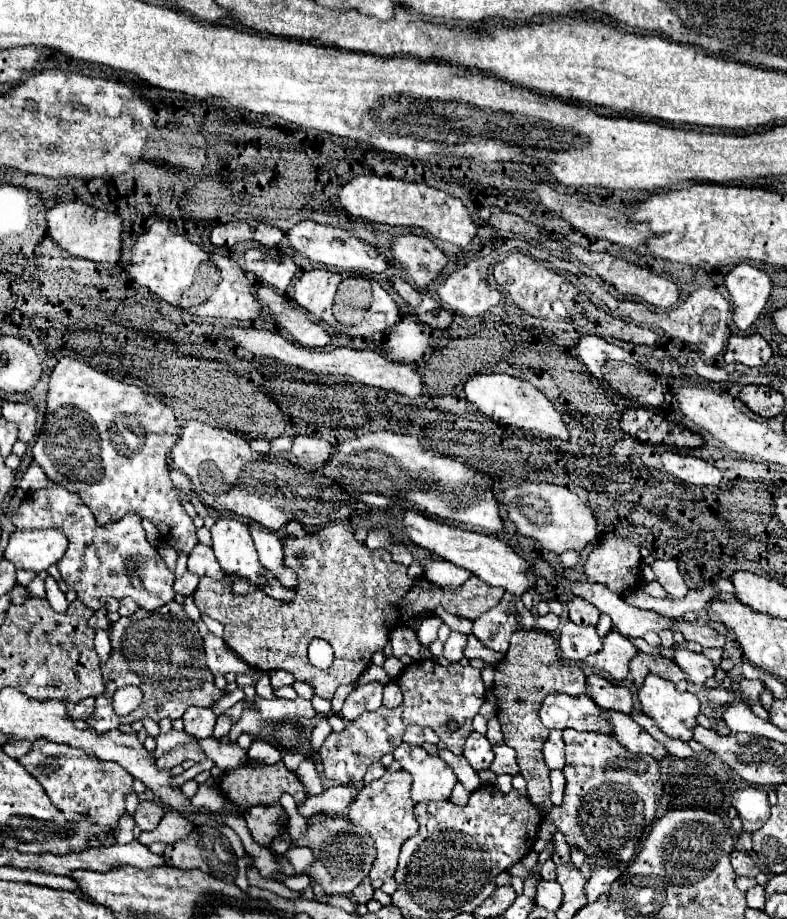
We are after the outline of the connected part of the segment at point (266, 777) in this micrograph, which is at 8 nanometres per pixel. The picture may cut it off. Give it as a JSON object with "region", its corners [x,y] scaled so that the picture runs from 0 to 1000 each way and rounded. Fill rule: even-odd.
{"region":[[[360,829],[352,831],[334,831],[334,834],[319,834],[319,831],[309,831],[301,838],[294,838],[288,842],[283,842],[281,847],[281,862],[283,866],[296,873],[304,879],[321,879],[321,877],[342,877],[347,873],[352,873],[357,868],[357,864],[370,864],[375,868],[375,873],[388,871],[388,862],[385,862],[385,853],[377,849],[377,844],[372,840],[367,840],[362,836]]]}

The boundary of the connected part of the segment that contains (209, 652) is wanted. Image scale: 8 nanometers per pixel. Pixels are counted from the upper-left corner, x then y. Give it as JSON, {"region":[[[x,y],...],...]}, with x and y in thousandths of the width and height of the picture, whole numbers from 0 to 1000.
{"region":[[[263,688],[260,692],[260,714],[263,725],[271,733],[281,736],[286,736],[288,731],[311,731],[316,736],[321,733],[321,729],[314,723],[309,723],[309,718],[304,718],[304,714],[299,714],[299,709],[288,705],[288,701],[283,701],[283,696],[268,688]]]}

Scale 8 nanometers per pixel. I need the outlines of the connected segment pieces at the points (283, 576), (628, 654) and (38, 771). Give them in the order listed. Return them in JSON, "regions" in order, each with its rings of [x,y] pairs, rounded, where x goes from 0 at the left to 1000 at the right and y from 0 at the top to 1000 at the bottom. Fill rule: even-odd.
{"regions":[[[[319,572],[319,583],[324,588],[324,596],[329,601],[332,614],[362,638],[362,640],[375,640],[380,635],[380,627],[360,614],[360,594],[355,585],[347,579],[339,579],[337,575]]],[[[776,688],[766,694],[766,705],[751,714],[746,714],[743,723],[756,725],[761,729],[769,729],[776,733],[784,742],[797,738],[799,720],[804,714],[809,714],[812,707],[799,699],[799,694],[789,692],[787,688]]],[[[47,805],[39,818],[22,825],[22,829],[57,857],[62,871],[80,884],[85,894],[98,897],[100,887],[111,888],[117,897],[123,897],[123,905],[113,903],[116,910],[146,903],[151,890],[159,886],[159,866],[169,862],[169,844],[161,842],[146,829],[128,829],[105,818],[93,818],[75,810],[62,810],[60,805]]]]}

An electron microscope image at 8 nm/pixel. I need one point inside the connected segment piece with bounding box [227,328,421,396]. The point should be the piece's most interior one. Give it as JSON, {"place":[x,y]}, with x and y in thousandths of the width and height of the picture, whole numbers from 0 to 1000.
{"place":[468,399]}

